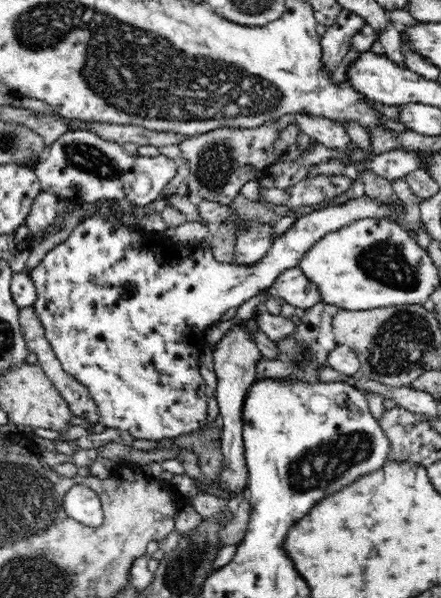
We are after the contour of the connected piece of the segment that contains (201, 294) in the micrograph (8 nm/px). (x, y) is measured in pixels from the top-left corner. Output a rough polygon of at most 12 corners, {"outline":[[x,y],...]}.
{"outline":[[398,204],[316,209],[254,264],[84,218],[28,271],[98,424],[207,422],[198,356],[230,308],[326,234]]}

